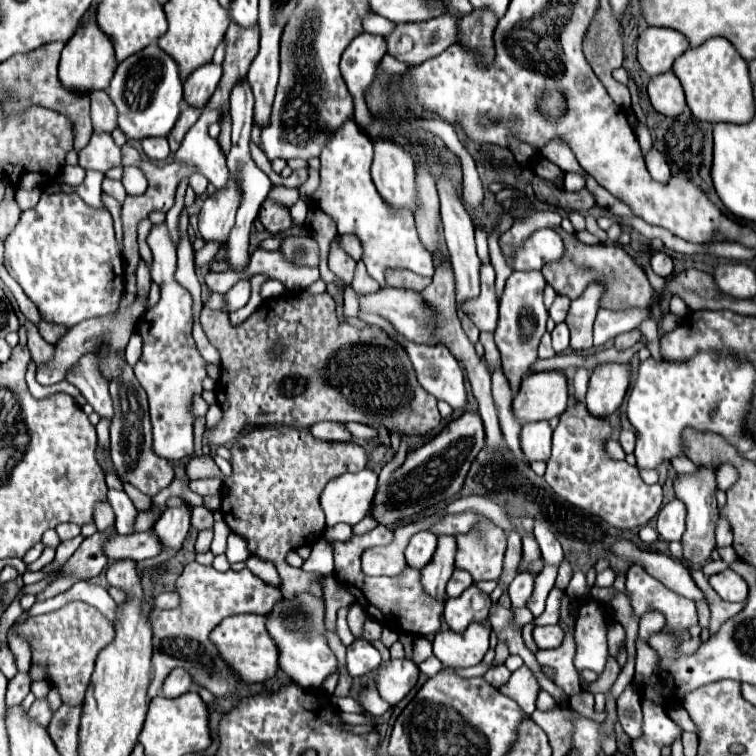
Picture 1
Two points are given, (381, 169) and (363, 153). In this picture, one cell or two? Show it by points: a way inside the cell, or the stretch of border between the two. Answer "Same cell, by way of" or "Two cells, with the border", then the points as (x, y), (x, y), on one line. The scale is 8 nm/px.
Two cells, with the border (373, 140), (374, 157), (370, 174), (377, 191), (394, 208), (407, 208), (413, 212)

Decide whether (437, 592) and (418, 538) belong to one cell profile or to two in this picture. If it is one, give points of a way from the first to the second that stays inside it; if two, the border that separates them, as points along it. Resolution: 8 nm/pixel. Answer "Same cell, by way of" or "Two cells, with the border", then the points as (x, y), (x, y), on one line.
Two cells, with the border (420, 572), (433, 560), (433, 555), (435, 555), (437, 550), (438, 536)

